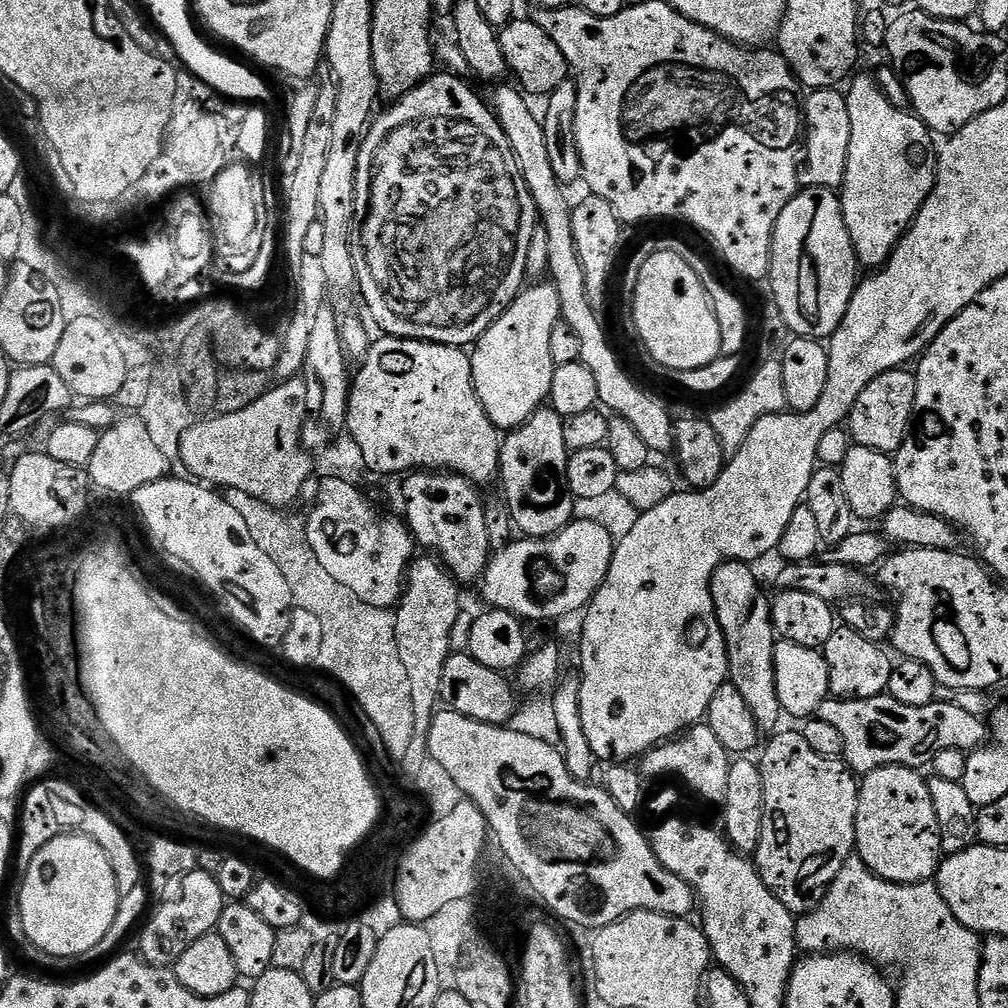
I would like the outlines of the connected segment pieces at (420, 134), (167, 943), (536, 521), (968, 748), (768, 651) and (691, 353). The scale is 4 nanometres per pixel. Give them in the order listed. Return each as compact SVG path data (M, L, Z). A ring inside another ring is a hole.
M433 74L428 77L428 79L421 82L421 84L416 85L416 87L410 89L410 91L401 96L399 100L395 101L383 113L387 120L398 120L396 126L378 126L377 120L373 119L371 121L370 127L368 129L368 136L364 139L364 145L360 151L361 161L366 162L372 167L372 213L364 220L364 229L359 229L358 240L364 243L364 260L362 256L362 272L368 275L368 285L364 288L364 300L368 303L368 312L372 315L371 323L381 329L379 330L385 336L400 336L404 340L429 340L431 344L451 344L453 346L472 346L475 345L476 341L480 339L482 333L488 329L488 327L496 321L501 314L503 314L509 306L514 302L514 298L519 292L525 287L526 284L526 250L530 250L530 238L534 238L538 227L538 213L534 202L530 198L530 190L526 186L526 182L522 178L522 170L518 170L518 162L514 158L514 150L510 146L510 142L506 138L506 134L502 130L502 126L496 121L496 114L492 111L491 107L471 88L470 85L464 81L456 74L443 74L444 76L439 76L439 74Z
M211 871L188 872L179 878L178 885L180 889L177 890L176 897L149 918L148 925L140 936L138 952L147 964L171 965L182 951L180 932L189 932L189 937L192 938L207 936L213 931L214 926L219 925L226 898Z
M542 406L521 428L513 428L500 445L499 483L504 483L503 503L515 531L525 537L553 536L574 519L574 497L568 490L569 450L562 438L564 417Z
M887 694L865 700L830 698L826 702L822 702L818 718L822 722L830 722L830 726L834 726L834 730L838 730L844 747L842 759L856 774L867 774L890 766L920 770L923 769L923 764L924 767L931 765L934 757L942 754L942 750L962 750L965 754L974 752L990 736L989 725L984 725L985 721L981 717L966 714L966 710L962 710L962 706L943 702L933 702L921 708L902 706L902 702L898 702Z
M725 560L714 570L710 578L710 591L714 610L718 618L718 626L726 638L728 651L728 680L742 694L746 706L750 706L750 714L754 714L754 722L761 733L772 734L777 731L776 723L782 720L780 703L778 702L778 686L774 682L774 650L776 649L777 634L770 619L770 600L760 589L756 576L752 573L753 565L742 560Z
M650 252L643 258L644 265L636 276L636 289L632 292L632 320L636 323L636 332L645 350L662 367L669 368L672 374L698 370L720 358L722 334L718 334L718 318L714 318L712 303L708 300L698 274L690 270L690 262L673 252Z

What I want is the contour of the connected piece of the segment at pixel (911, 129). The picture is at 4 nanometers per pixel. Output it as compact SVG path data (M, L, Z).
M858 76L846 88L852 133L850 154L846 162L846 178L839 197L846 230L852 239L859 267L875 270L884 267L884 263L892 257L892 251L896 249L898 242L912 225L912 219L932 193L936 181L938 148L937 145L932 145L933 133L928 131L919 116L911 111L903 112L902 109L895 108L884 93L887 91L873 77L872 81L868 76Z

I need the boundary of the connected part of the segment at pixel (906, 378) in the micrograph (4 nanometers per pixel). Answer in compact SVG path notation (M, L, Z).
M904 368L883 372L854 402L854 410L846 421L846 431L861 448L873 448L879 452L894 454L908 437L908 429L914 419L914 398L916 397L916 377Z

